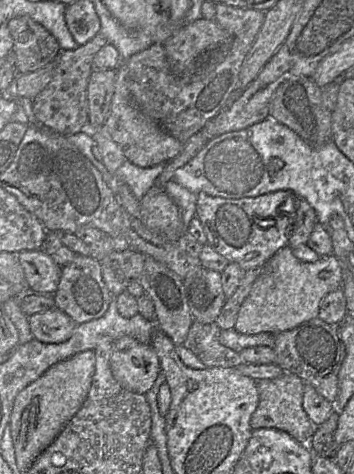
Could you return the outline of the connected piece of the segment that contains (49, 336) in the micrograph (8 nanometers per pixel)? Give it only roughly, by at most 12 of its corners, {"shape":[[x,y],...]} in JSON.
{"shape":[[56,307],[28,320],[43,343],[67,341],[78,325]]}

